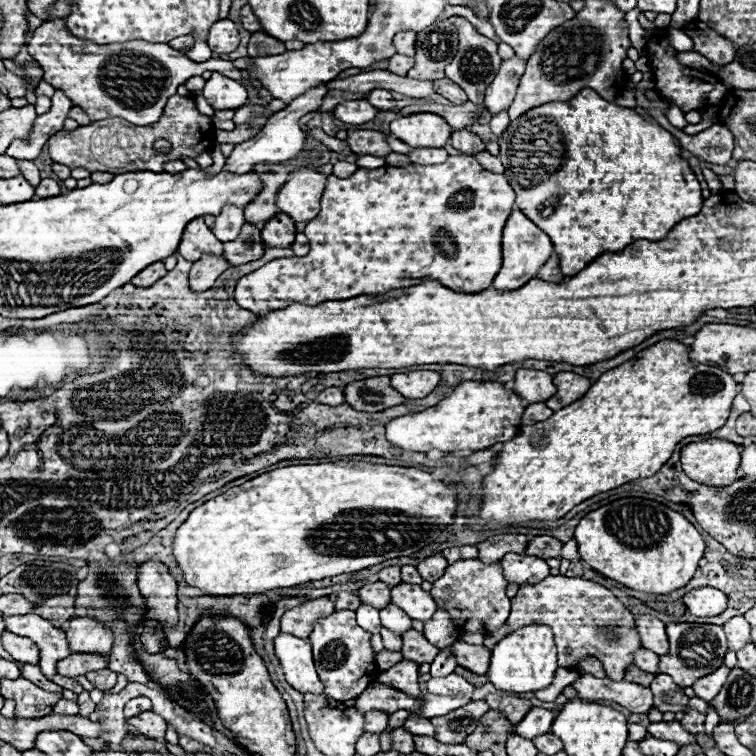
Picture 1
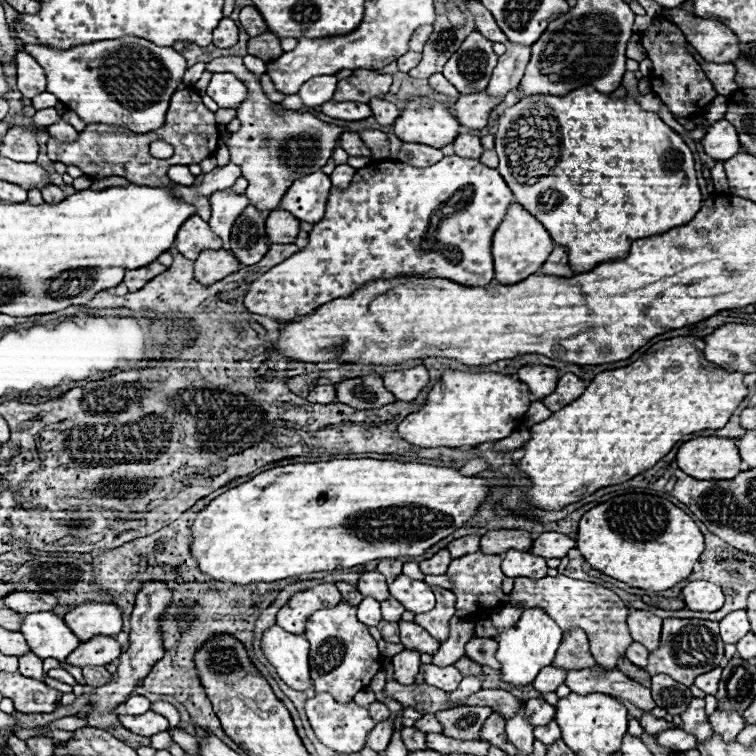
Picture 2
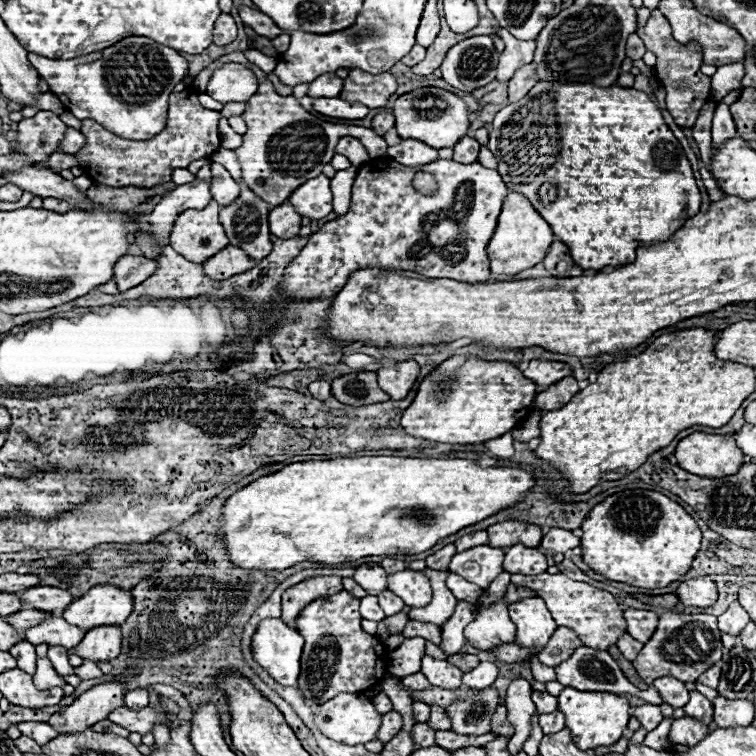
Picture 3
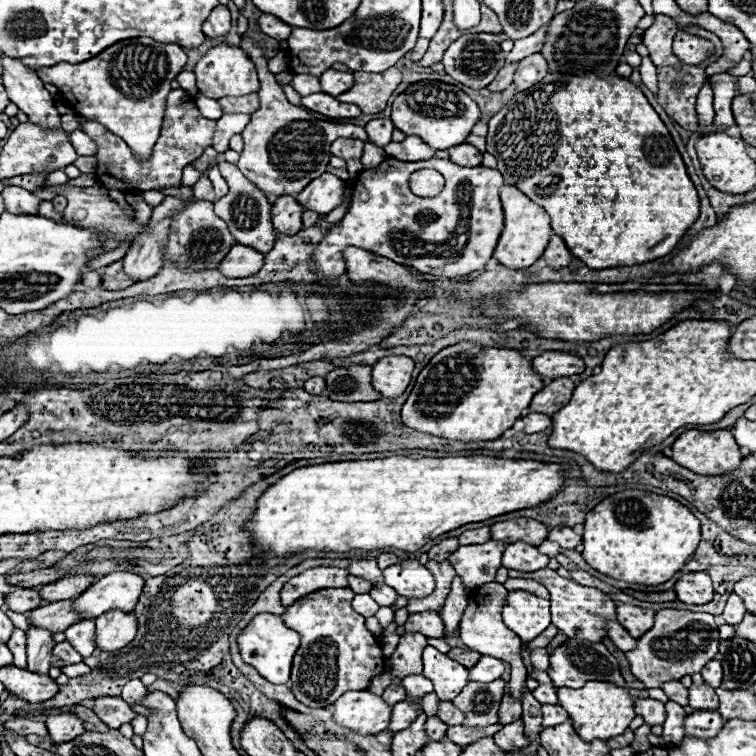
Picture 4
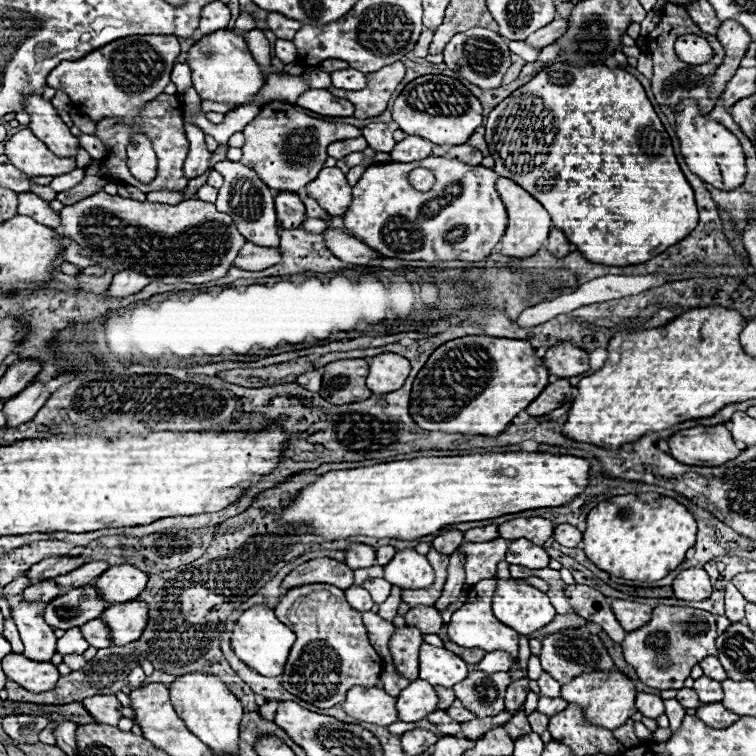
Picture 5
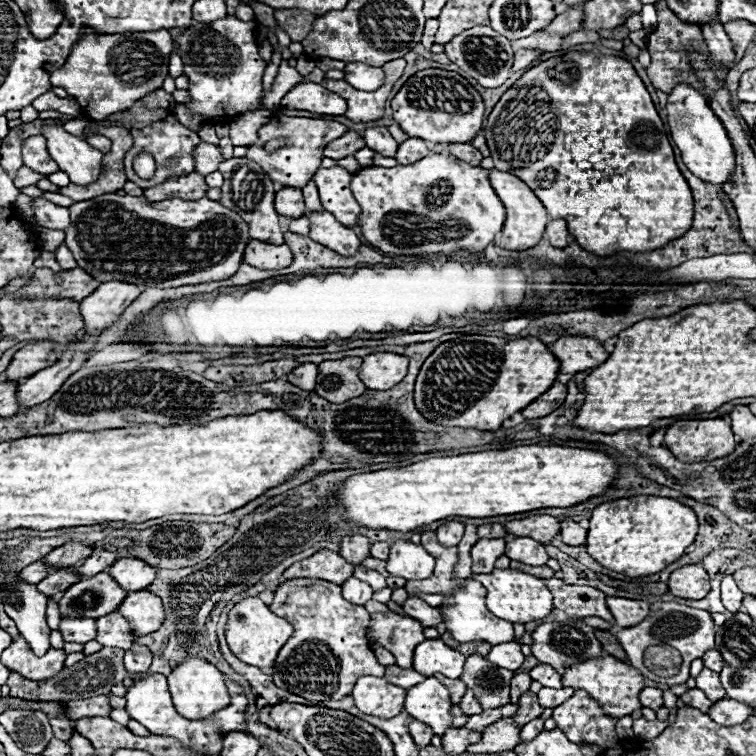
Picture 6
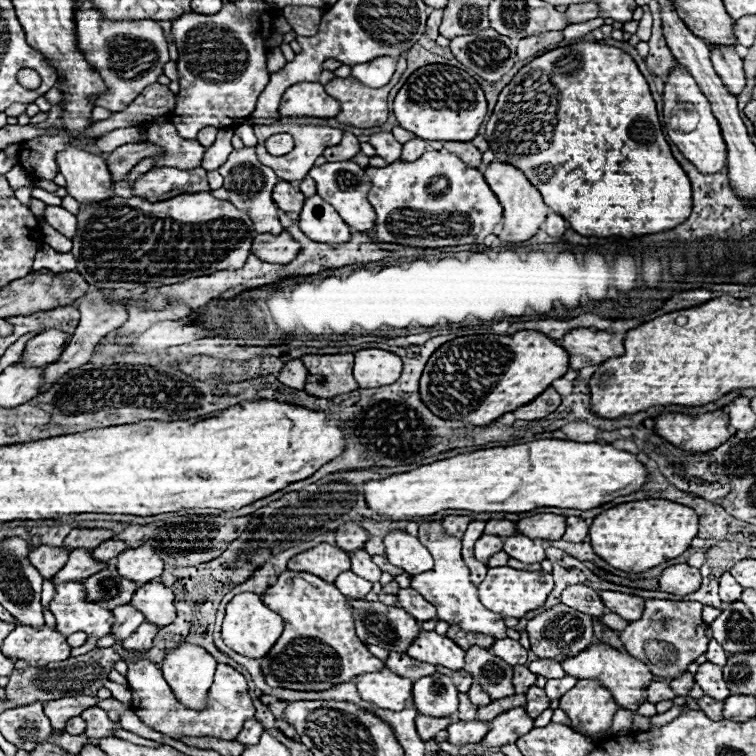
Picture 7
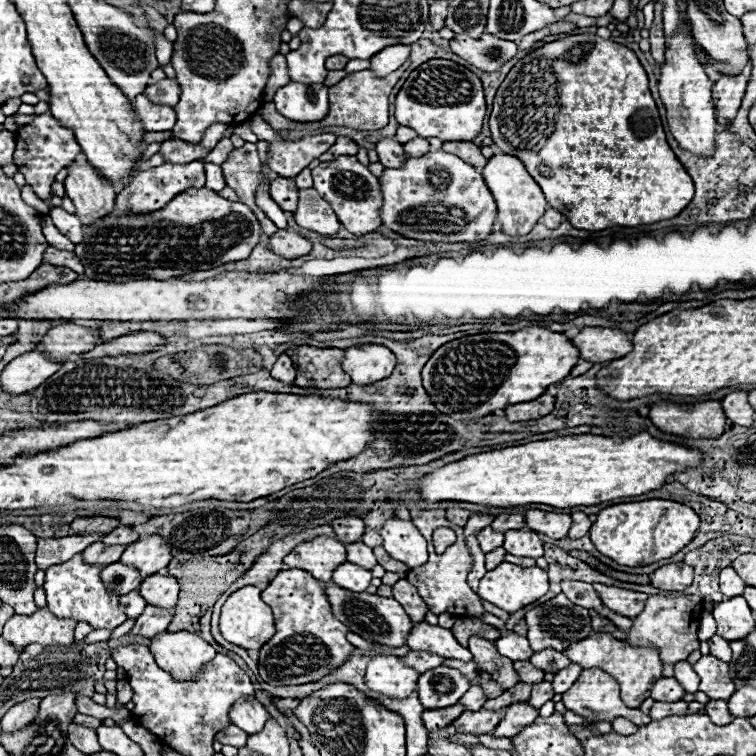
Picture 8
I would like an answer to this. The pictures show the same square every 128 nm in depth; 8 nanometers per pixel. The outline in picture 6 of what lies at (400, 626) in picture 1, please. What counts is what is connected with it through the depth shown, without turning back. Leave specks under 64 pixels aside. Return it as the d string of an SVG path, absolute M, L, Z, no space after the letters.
M358 564L358 566L356 566L354 576L356 576L356 578L360 578L362 582L368 582L368 584L372 586L372 590L374 590L374 592L378 592L378 590L386 588L386 578L384 578L382 574L374 572L374 570L366 570L362 564Z

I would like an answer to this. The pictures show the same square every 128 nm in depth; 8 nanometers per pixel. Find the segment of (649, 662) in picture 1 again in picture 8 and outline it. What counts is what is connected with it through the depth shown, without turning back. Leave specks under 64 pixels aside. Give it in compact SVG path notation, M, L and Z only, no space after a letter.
M564 580L560 586L570 602L576 602L576 606L584 606L588 610L596 610L598 614L602 614L604 606L600 602L600 596L590 584L580 582L580 580Z

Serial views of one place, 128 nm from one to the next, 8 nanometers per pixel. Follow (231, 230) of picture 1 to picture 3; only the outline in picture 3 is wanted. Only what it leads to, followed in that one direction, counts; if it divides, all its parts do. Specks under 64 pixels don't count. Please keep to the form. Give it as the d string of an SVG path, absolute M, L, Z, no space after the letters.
M212 164L212 200L218 202L220 208L226 208L238 196L240 196L240 188L230 178L230 174L220 164Z

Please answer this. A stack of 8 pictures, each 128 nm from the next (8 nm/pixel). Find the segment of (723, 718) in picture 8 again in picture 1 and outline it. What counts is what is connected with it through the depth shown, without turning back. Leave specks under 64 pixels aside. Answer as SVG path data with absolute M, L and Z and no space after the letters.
M658 674L652 680L650 690L654 692L654 706L658 706L660 712L686 712L688 696L684 696L680 686L676 686L666 674Z

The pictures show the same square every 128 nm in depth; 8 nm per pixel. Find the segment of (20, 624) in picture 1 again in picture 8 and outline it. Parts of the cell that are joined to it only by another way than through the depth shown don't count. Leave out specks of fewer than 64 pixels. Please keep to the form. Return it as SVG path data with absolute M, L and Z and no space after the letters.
M132 590L130 594L124 594L124 596L120 598L120 606L122 606L122 610L126 612L128 618L138 618L138 616L142 614L146 602L144 602L144 598L138 594L138 590Z

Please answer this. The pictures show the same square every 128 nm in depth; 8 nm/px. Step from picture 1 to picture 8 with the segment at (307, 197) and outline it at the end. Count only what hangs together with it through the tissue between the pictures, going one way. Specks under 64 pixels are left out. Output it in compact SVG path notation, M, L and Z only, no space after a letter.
M340 156L332 162L322 162L318 168L312 170L312 176L314 176L314 188L334 208L340 224L348 232L362 236L362 234L374 232L382 226L380 212L378 212L380 200L382 200L380 182L368 170L368 166L364 166L356 160L356 156Z

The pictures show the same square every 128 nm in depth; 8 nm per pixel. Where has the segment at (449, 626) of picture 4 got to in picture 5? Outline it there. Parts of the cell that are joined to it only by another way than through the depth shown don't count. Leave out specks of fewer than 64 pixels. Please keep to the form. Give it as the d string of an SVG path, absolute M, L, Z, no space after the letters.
M454 552L450 556L450 566L448 566L448 580L444 584L444 592L440 596L440 600L436 602L436 610L444 612L450 604L454 604L464 588L464 556L460 556L458 552Z

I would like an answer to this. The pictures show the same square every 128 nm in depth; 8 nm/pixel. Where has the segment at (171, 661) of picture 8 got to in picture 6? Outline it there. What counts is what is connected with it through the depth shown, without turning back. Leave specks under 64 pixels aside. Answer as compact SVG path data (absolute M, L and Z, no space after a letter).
M192 658L192 660L176 666L172 670L172 674L168 676L168 686L170 686L172 704L174 704L176 712L184 718L190 718L190 720L210 718L212 714L216 714L216 710L230 706L230 694L224 684L222 672L216 666L212 666L204 660L198 660L198 658Z

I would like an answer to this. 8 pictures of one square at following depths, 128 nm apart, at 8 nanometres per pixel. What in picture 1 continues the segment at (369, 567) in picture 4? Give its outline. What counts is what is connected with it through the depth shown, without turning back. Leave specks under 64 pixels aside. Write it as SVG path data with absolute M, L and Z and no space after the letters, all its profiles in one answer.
M372 582L372 584L362 586L358 590L358 596L360 596L362 604L376 606L378 610L386 608L390 604L390 588L384 582Z

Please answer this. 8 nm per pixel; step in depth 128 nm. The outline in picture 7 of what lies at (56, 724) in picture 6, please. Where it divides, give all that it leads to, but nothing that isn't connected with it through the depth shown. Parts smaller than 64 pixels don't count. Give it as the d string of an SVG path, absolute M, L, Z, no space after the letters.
M76 716L73 718L70 718L66 722L65 732L68 732L72 735L78 735L84 732L86 728L86 722L80 718L80 716Z

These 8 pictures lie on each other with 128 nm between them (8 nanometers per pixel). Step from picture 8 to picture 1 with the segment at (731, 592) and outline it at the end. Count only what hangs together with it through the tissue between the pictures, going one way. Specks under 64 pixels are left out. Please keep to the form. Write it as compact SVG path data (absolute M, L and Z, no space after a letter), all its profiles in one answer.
M734 616L724 624L724 632L728 638L728 646L730 650L738 652L742 646L746 646L750 642L750 626L744 620L744 616Z

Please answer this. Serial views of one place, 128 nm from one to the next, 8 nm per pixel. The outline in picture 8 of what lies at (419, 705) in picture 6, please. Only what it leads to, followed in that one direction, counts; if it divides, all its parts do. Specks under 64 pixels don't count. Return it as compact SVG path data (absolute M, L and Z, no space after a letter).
M432 668L418 678L418 696L426 710L438 710L454 706L464 690L468 690L468 680L454 668Z

